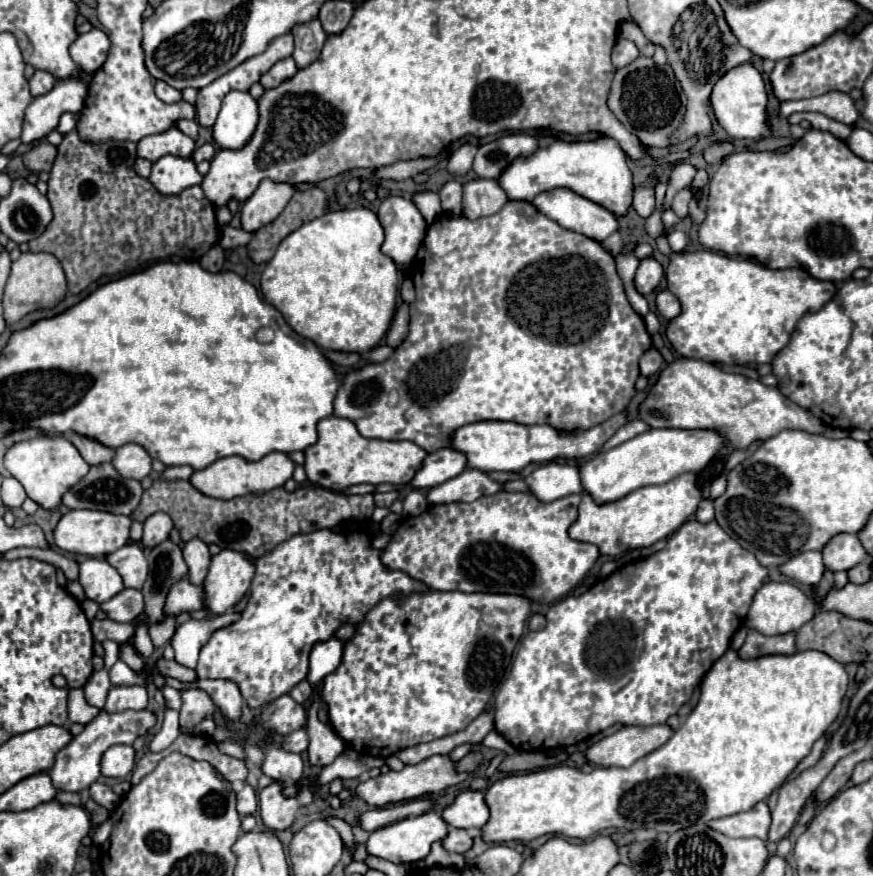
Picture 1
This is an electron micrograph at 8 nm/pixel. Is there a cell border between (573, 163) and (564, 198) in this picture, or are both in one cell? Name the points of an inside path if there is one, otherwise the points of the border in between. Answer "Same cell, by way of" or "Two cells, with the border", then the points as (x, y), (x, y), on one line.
Two cells, with the border (537, 197), (540, 193), (550, 191), (550, 189), (567, 187), (572, 189), (574, 193), (578, 193), (578, 195), (582, 195), (582, 197), (592, 201)

